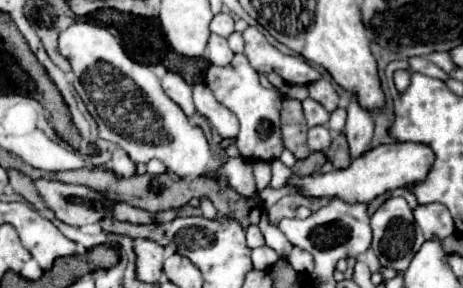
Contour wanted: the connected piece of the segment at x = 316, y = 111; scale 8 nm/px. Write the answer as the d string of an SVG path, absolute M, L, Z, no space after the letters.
M306 98L302 102L302 106L304 106L304 114L306 114L308 126L318 126L318 124L326 124L328 122L328 110L322 104L318 104L316 100Z

